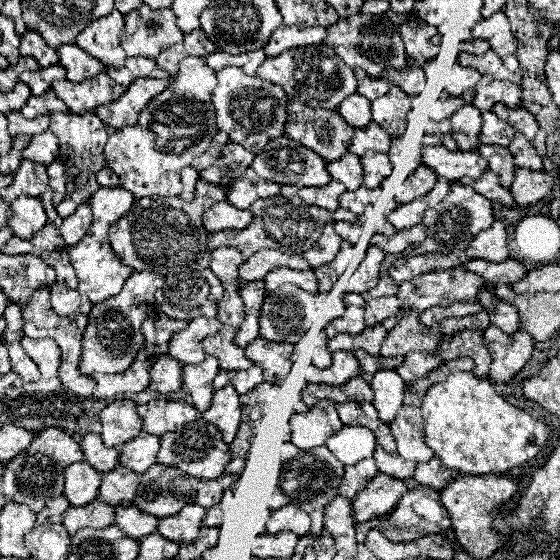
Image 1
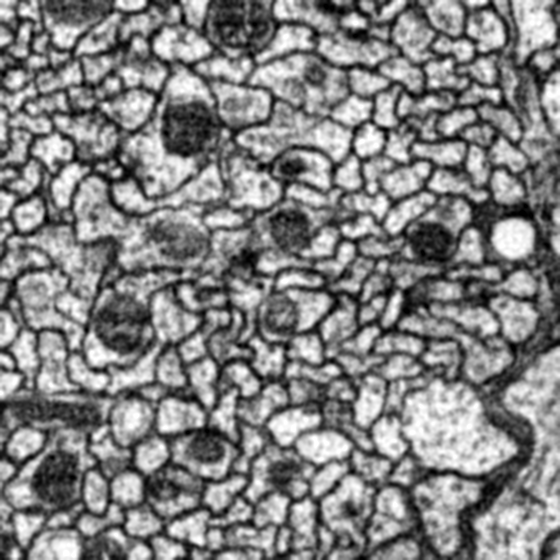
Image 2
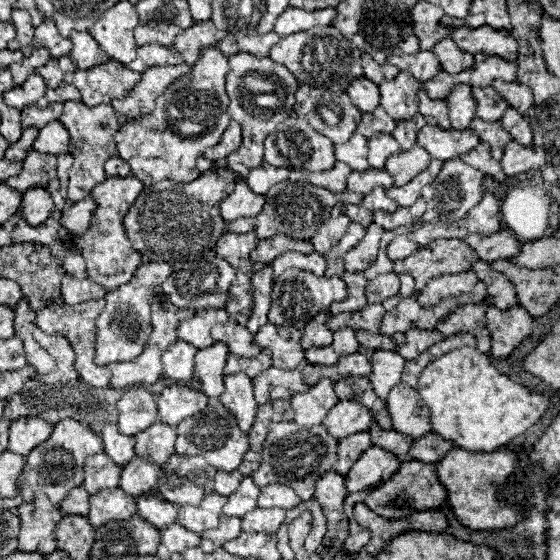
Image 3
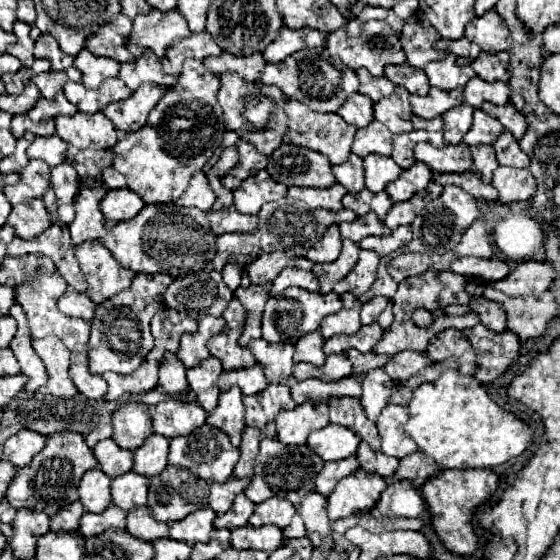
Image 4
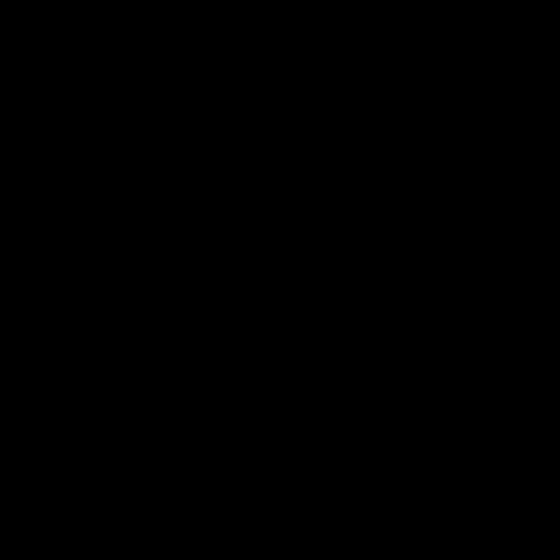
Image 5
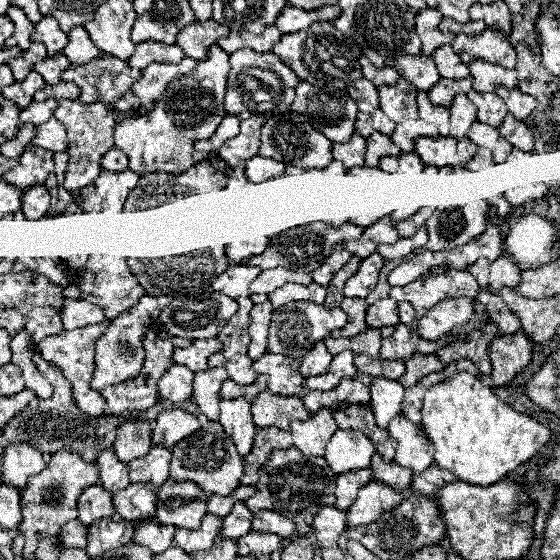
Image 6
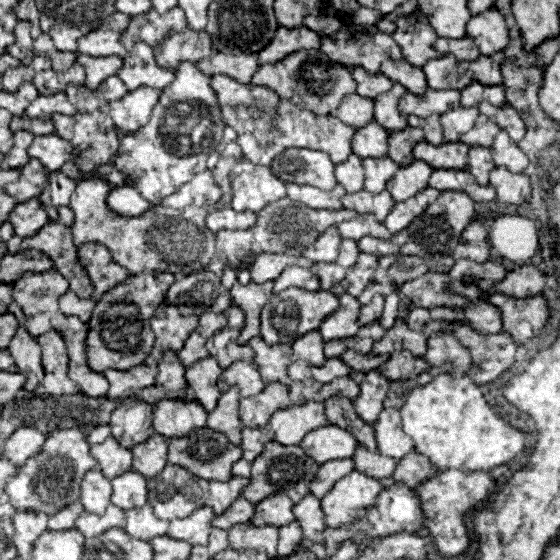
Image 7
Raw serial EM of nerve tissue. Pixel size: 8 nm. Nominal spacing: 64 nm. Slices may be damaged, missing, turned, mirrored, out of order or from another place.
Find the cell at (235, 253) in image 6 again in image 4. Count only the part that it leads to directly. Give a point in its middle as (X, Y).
(228, 220)

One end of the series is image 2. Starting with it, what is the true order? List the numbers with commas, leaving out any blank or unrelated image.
2, 7, 4, 1, 3, 6

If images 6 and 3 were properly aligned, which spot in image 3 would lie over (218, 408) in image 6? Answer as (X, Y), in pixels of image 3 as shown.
(222, 386)

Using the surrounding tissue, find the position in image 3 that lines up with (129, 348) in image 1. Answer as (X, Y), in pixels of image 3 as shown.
(140, 335)

